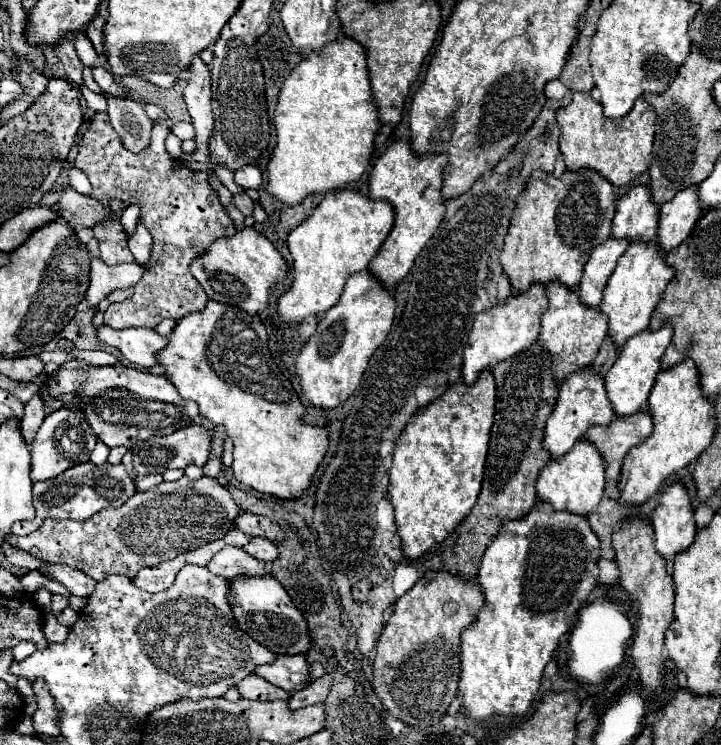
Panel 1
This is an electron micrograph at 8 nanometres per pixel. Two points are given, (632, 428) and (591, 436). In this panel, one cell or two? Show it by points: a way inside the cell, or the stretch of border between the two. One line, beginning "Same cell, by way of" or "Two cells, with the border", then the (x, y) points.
Same cell, by way of (611, 430)

